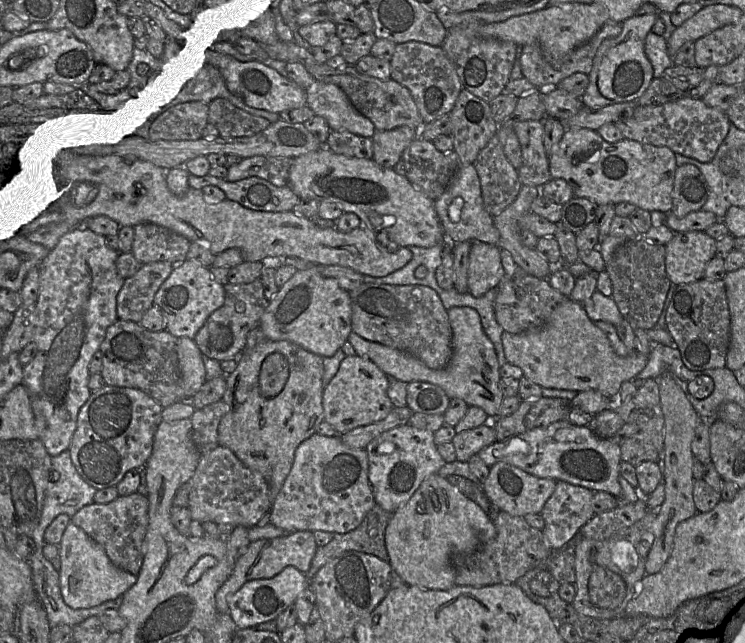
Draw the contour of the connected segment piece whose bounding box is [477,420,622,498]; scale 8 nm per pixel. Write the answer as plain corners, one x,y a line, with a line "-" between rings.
567,420
554,422
544,428
533,428
521,434
513,435
501,441
496,441
477,453
488,466
505,462
539,478
551,478
565,481
574,485
586,487
593,492
604,491
616,498
621,497
622,488
618,477
620,474
621,450
620,445
610,439
598,437
589,426
575,426

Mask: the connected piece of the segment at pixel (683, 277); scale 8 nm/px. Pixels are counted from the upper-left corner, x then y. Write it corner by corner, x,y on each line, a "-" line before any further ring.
705,231
675,233
665,245
665,269
672,284
704,278
709,261
716,254
716,240

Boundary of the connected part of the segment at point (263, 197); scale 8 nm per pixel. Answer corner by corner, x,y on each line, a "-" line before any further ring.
187,170
188,186
200,189
205,184
219,187
224,195
241,205
259,211
293,211
299,197
288,186
275,186
267,180
249,176
237,181
214,176
210,173
195,175

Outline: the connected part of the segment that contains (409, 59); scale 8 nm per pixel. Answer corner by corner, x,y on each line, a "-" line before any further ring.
408,41
396,44
390,63
390,79
403,86
416,104
423,123
448,114
463,89
455,66
441,46

